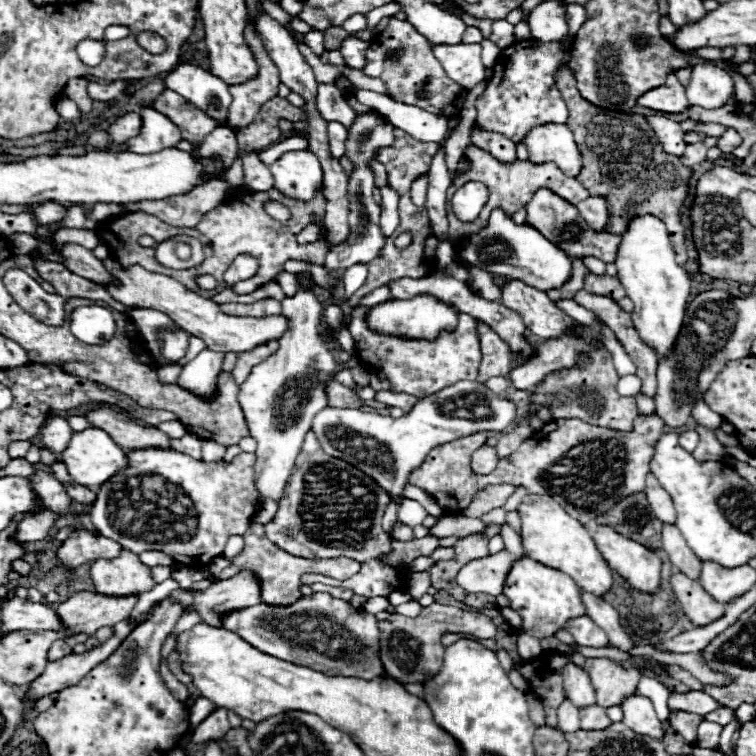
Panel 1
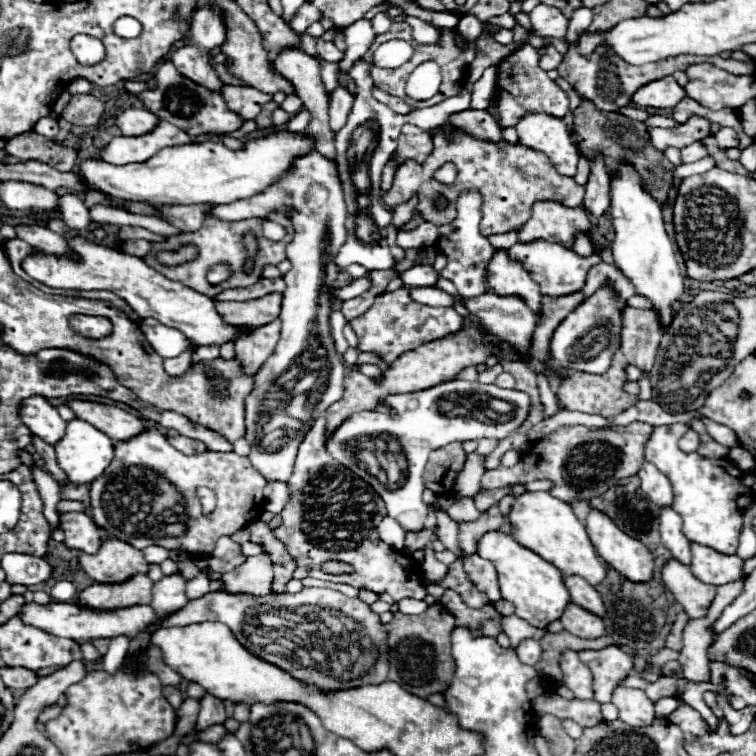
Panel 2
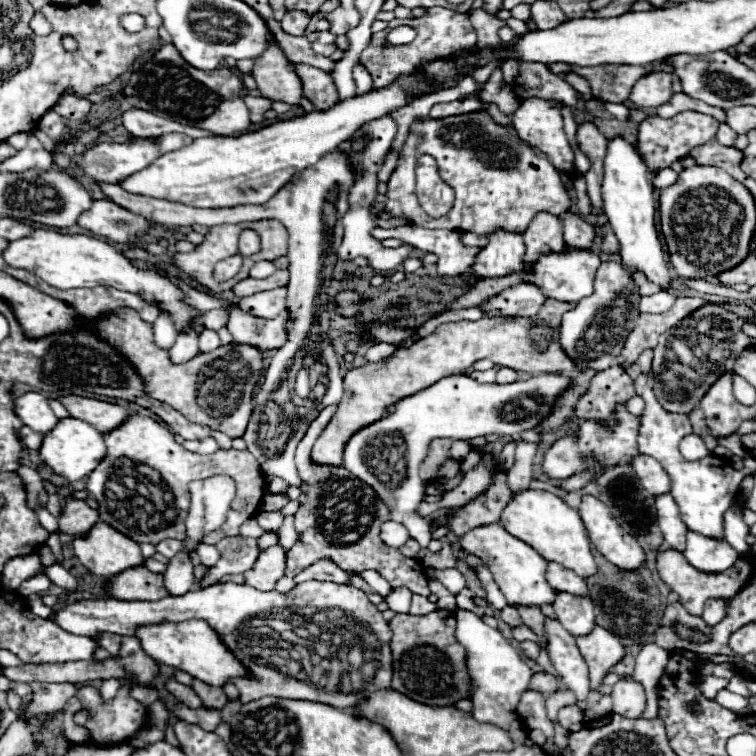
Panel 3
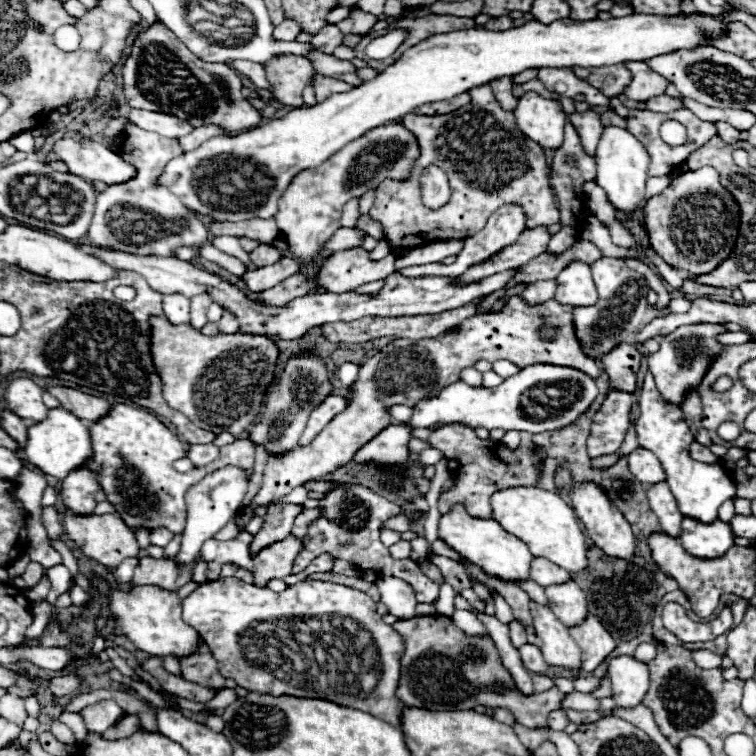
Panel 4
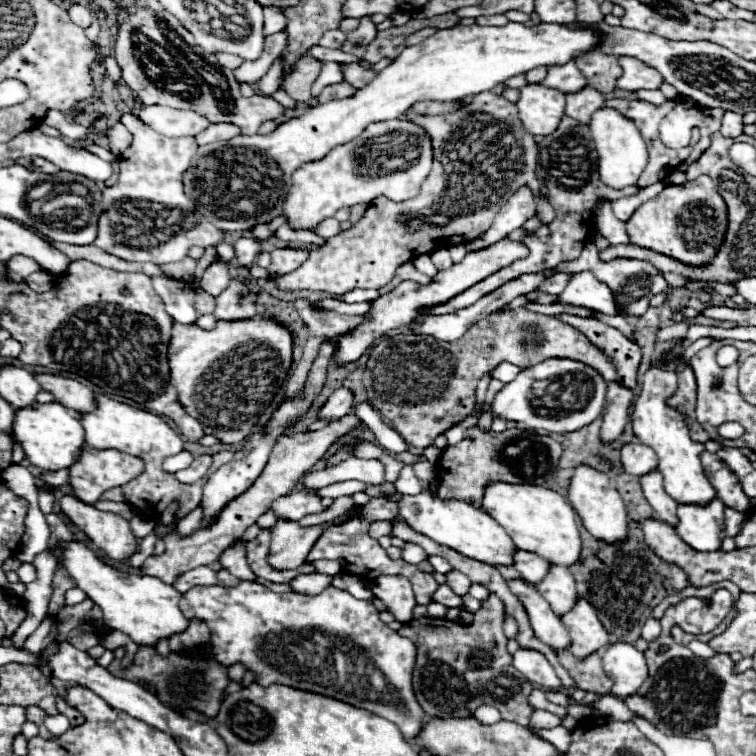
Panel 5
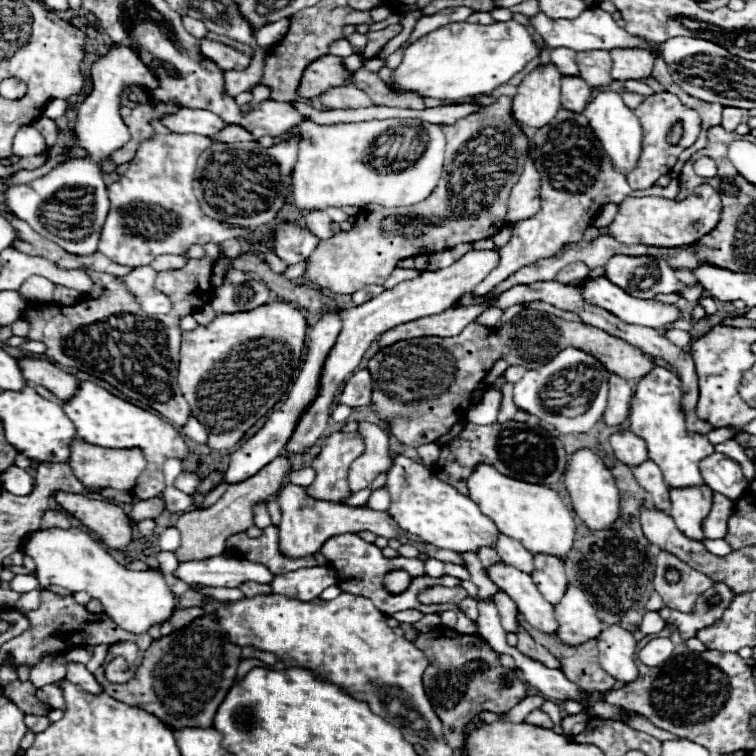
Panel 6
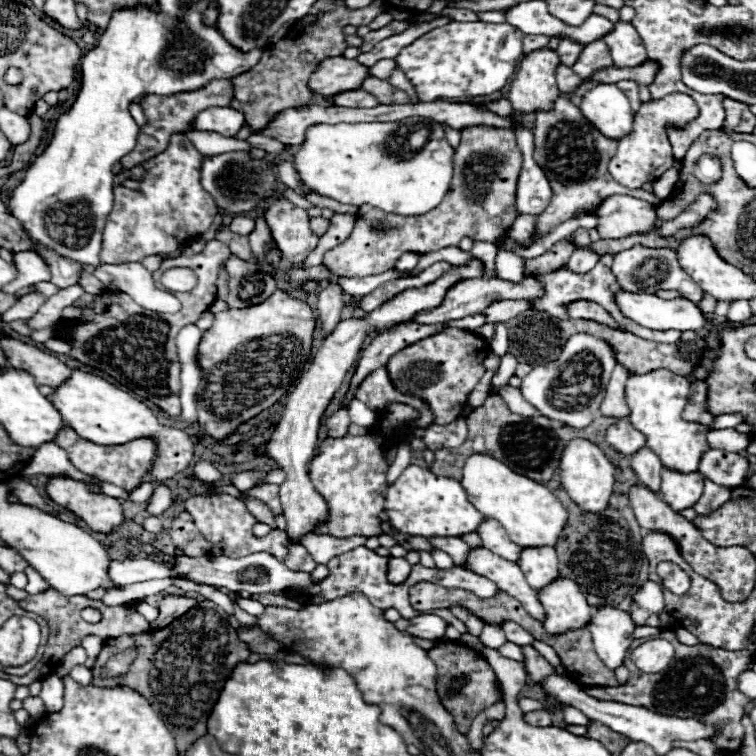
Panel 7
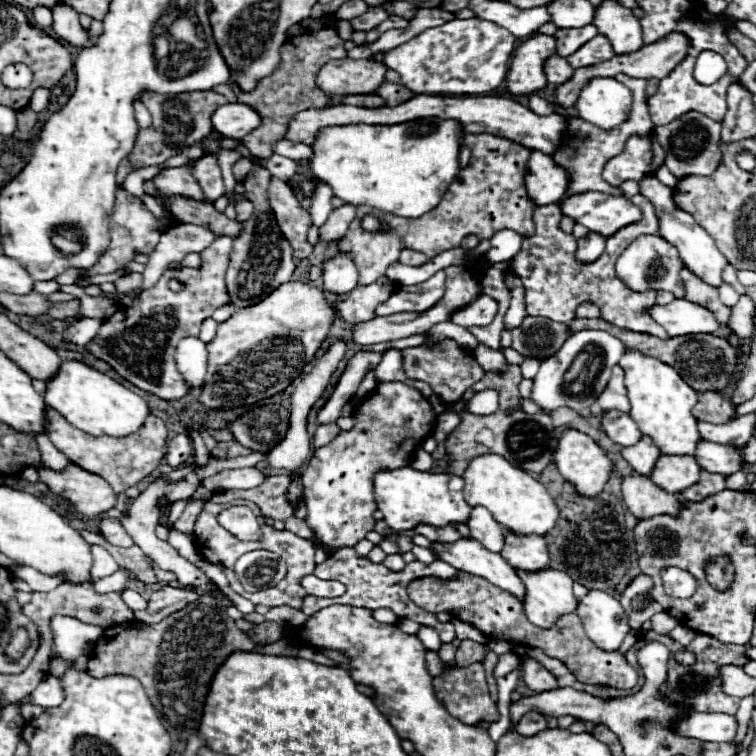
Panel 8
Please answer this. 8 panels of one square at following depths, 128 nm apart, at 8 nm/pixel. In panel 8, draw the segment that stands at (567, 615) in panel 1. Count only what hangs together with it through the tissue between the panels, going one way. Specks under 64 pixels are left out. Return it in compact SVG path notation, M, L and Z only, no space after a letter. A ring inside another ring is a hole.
M410 466L390 470L390 472L378 472L374 476L374 500L378 504L378 510L384 514L384 522L396 530L412 530L418 524L430 524L430 526L448 526L448 524L466 524L472 512L472 506L464 500L462 488L464 478L454 474L430 474L420 472Z

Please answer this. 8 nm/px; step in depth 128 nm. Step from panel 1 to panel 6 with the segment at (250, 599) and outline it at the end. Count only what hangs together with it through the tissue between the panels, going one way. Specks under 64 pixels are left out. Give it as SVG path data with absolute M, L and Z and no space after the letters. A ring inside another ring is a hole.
M286 484L278 492L276 502L280 504L280 510L282 510L282 522L278 524L278 546L280 546L280 552L288 558L314 556L330 536L338 536L338 534L344 534L344 532L370 530L376 536L398 538L402 544L412 544L422 554L426 554L430 558L436 558L444 564L452 562L452 564L464 566L464 560L460 558L460 554L456 554L452 550L440 550L436 546L428 546L428 542L416 538L414 534L408 534L406 530L400 530L400 526L396 526L396 520L388 512L378 512L378 510L364 508L364 506L342 506L342 504L334 504L334 502L314 500L314 498L306 496L304 488L294 486L294 484ZM516 620L516 624L518 624L518 630L516 630L516 634L518 634L518 646L516 646L516 648L518 648L522 654L526 654L526 656L530 656L530 658L534 658L534 660L540 660L540 662L546 664L546 666L560 668L558 658L552 656L548 650L544 650L544 646L540 646L536 640L532 640L532 636L530 636L526 630L522 630L522 626L520 626L518 620ZM580 712L576 715L569 715L562 720L562 728L564 728L564 733L571 737L574 737L584 730L586 724L588 723L589 716Z

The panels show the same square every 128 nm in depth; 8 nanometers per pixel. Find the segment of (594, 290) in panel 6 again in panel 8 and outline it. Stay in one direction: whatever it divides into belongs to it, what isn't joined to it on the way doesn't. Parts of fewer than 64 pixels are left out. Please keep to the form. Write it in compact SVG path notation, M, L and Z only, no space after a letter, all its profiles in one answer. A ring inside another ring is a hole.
M674 298L670 304L652 304L648 314L672 338L684 334L712 334L720 328L712 312L686 298Z

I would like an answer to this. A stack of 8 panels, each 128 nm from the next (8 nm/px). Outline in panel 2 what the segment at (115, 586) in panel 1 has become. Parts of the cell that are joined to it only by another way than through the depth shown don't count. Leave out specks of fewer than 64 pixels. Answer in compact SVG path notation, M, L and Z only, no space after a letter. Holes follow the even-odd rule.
M104 536L104 544L96 554L78 554L82 570L96 584L120 584L134 574L148 574L148 562L142 552L126 542Z

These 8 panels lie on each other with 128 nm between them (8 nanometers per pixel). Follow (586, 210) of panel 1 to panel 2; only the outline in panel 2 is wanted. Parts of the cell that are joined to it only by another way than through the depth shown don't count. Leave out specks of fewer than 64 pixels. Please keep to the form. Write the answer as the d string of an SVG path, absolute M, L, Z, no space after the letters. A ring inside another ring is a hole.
M598 156L592 162L592 174L586 184L586 194L582 206L590 212L592 218L600 218L610 204L610 192L608 192L608 174L604 168L604 158Z

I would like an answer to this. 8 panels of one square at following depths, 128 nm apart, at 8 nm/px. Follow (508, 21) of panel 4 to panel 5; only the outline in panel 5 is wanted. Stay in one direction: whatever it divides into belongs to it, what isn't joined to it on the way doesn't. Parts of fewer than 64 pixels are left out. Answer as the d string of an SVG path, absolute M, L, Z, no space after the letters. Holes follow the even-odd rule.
M498 14L498 16L480 16L476 20L476 24L480 24L480 26L504 26L504 24L508 24L508 18L504 14Z

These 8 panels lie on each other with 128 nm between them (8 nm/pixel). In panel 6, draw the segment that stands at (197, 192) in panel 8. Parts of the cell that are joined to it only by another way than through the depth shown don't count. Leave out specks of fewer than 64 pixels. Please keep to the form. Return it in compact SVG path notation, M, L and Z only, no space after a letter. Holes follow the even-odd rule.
M154 134L152 138L140 142L140 148L136 150L132 162L128 164L126 174L118 182L112 182L108 186L110 212L102 228L98 250L104 256L108 256L112 262L136 268L136 266L148 266L162 254L186 254L192 244L200 244L200 246L208 242L220 244L224 240L238 236L240 232L232 232L228 226L204 216L192 192L196 158L210 144L212 140L208 136L198 136L198 134Z

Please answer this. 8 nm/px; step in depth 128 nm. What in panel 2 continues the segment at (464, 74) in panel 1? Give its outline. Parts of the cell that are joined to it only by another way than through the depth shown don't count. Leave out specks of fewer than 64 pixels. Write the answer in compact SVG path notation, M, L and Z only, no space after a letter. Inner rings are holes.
M406 18L406 22L410 22L412 32L414 32L412 36L416 42L420 42L420 44L436 44L438 42L438 30L434 30L432 26L428 26L416 18Z

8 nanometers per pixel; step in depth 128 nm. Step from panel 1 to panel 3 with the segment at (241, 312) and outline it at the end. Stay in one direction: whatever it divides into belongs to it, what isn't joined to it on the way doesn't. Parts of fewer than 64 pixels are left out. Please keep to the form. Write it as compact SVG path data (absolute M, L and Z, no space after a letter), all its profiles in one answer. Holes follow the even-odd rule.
M276 288L242 298L238 302L238 308L256 318L276 318L284 310L284 302L286 302L286 288ZM214 308L214 310L204 312L204 326L206 326L206 328L218 332L218 330L220 330L222 326L226 326L226 324L228 324L228 314L226 314L226 310Z

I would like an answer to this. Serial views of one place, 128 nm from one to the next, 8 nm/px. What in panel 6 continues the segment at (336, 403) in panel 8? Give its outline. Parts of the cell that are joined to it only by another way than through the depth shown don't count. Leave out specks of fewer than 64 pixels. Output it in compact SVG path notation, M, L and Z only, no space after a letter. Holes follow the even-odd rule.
M488 304L462 306L462 308L450 308L444 314L436 314L432 318L420 318L416 322L406 322L404 326L396 326L384 332L380 336L380 348L390 346L398 340L410 340L410 338L420 338L420 336L440 336L440 338L458 336L484 310L488 310Z

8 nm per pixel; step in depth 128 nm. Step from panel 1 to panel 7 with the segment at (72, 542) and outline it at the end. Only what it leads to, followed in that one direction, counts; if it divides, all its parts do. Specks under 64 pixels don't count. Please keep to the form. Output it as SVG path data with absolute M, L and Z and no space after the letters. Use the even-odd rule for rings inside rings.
M64 426L58 432L56 444L66 450L68 460L72 462L72 466L76 470L80 470L88 476L94 476L98 480L116 484L128 492L132 492L134 488L138 488L142 484L144 476L148 474L148 466L152 466L152 462L156 458L156 444L152 438L138 438L138 440L132 440L132 442L120 444L120 446L100 446L94 442L86 442L68 426Z

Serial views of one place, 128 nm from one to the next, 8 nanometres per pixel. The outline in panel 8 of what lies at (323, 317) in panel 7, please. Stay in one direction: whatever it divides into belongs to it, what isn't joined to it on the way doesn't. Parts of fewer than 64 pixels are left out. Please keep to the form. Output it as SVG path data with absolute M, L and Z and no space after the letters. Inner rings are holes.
M336 254L330 262L326 262L322 280L322 288L328 294L350 292L358 284L358 270L354 266L354 260L346 254Z

